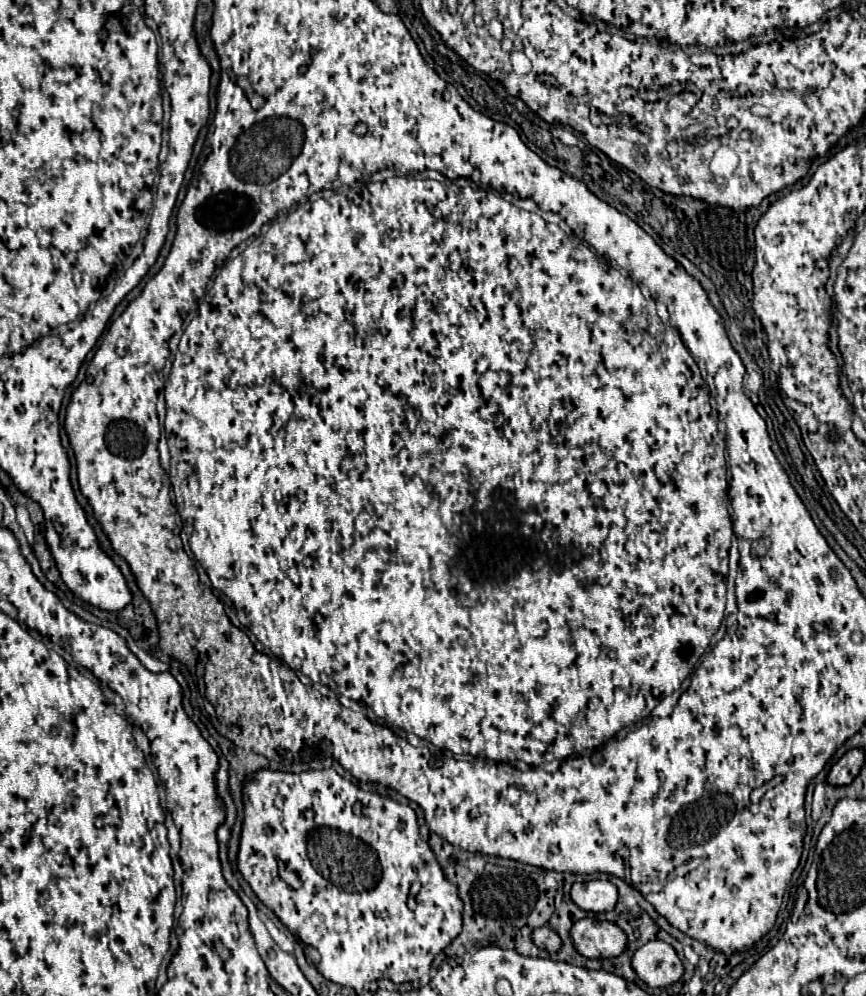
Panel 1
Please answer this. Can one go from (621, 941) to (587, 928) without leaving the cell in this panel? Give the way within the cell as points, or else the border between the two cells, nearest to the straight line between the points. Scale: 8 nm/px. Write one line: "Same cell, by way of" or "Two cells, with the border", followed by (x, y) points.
Same cell, by way of (605, 932)

